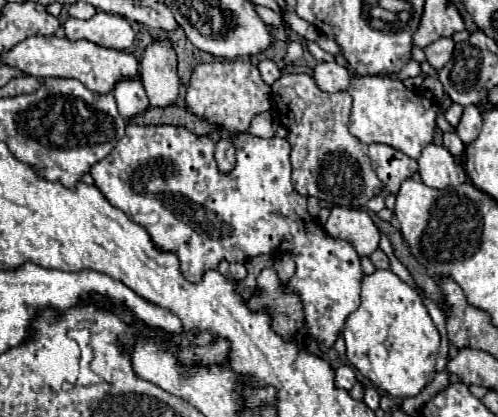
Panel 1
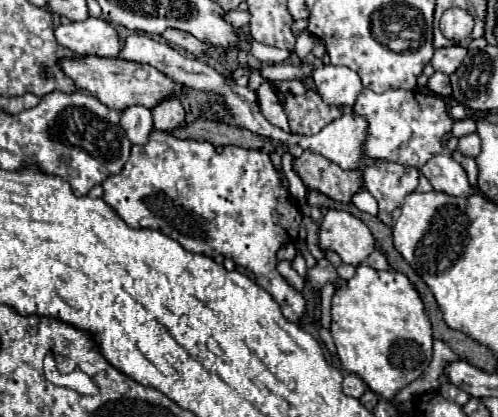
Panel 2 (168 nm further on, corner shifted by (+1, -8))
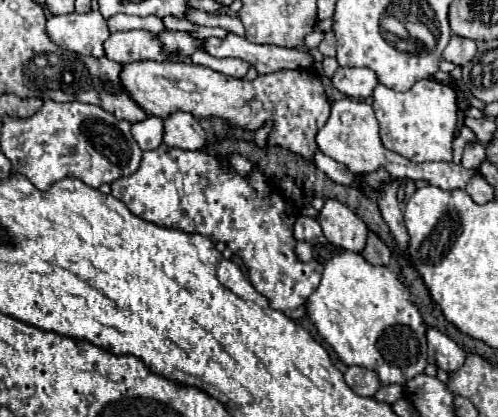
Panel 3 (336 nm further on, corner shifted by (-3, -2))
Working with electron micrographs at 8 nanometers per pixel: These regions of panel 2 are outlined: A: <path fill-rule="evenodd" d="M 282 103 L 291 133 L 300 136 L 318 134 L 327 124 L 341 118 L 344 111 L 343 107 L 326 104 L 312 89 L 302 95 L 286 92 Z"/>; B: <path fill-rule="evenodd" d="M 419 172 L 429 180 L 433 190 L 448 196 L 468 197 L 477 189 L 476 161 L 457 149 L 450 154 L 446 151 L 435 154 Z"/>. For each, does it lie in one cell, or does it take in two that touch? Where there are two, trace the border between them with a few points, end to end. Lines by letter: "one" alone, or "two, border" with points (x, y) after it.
A: one
B: two, border (450, 154), (463, 169), (469, 184), (475, 190)

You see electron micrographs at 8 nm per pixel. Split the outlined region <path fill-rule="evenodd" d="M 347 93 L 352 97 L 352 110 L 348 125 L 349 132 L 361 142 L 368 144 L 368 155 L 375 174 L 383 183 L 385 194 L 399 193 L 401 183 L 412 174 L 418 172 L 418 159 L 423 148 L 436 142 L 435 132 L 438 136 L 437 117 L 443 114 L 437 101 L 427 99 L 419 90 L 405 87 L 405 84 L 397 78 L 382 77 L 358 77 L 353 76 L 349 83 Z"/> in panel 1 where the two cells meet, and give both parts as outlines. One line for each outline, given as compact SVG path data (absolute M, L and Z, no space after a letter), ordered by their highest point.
M353 76L349 83L347 93L352 97L352 110L348 125L349 132L365 144L385 144L395 150L403 152L409 158L418 160L423 148L436 142L435 132L438 136L437 117L443 114L437 101L427 99L419 90L405 87L405 84L397 78L382 77L358 77Z
M385 144L368 145L368 155L375 174L383 183L385 194L399 193L401 183L418 172L418 160Z

